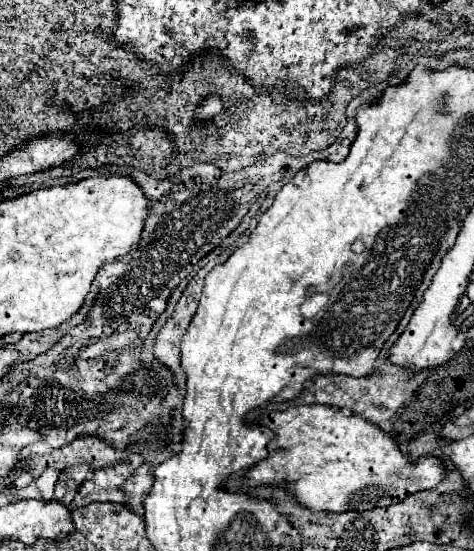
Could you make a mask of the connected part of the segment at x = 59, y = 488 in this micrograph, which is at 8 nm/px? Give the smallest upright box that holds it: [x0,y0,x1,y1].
[54,463,90,505]

